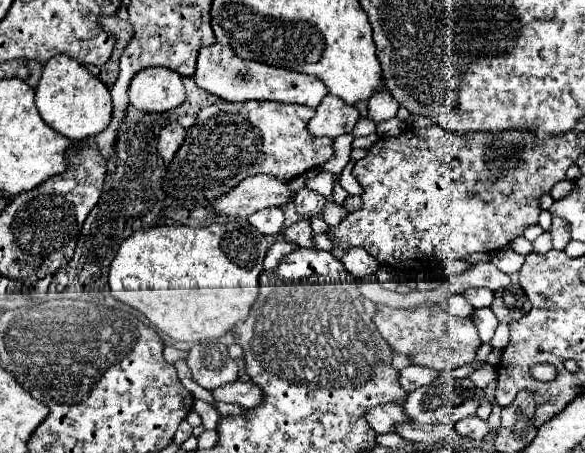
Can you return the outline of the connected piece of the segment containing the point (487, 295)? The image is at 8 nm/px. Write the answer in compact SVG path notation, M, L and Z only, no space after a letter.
M477 287L477 289L473 289L473 291L467 291L467 293L463 293L463 297L475 307L475 309L481 309L481 307L489 307L491 305L491 301L493 301L493 291L489 291L489 289L485 289L485 287Z

